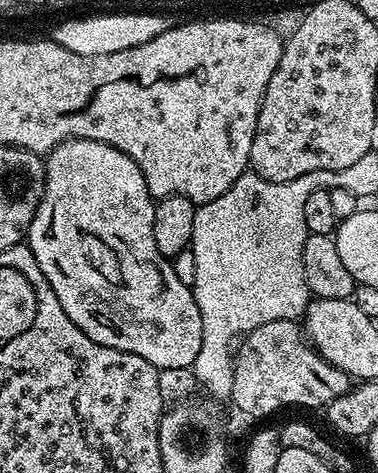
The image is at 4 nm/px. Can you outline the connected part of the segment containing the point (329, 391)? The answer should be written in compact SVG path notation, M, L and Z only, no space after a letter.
M294 319L269 321L269 325L253 329L234 348L233 358L235 368L230 402L247 415L271 415L282 407L323 409L353 386L344 371L319 356Z

